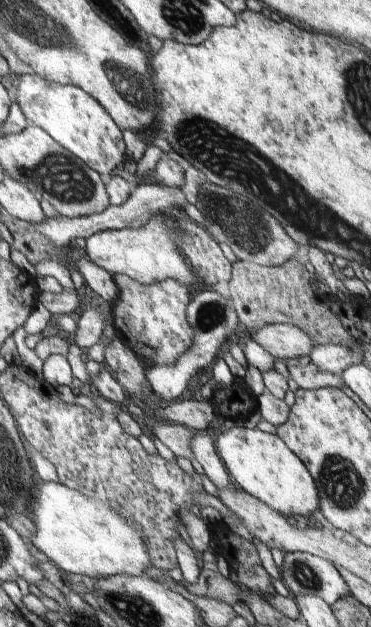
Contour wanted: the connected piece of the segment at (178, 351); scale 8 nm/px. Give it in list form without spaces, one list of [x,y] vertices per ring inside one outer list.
[[[113,275],[113,279],[119,292],[118,298],[111,304],[111,318],[116,337],[130,347],[136,356],[144,361],[144,365],[174,365],[175,361],[193,346],[195,338],[195,330],[187,316],[190,302],[188,287],[174,279],[164,279],[152,284],[141,283],[128,275]]]

